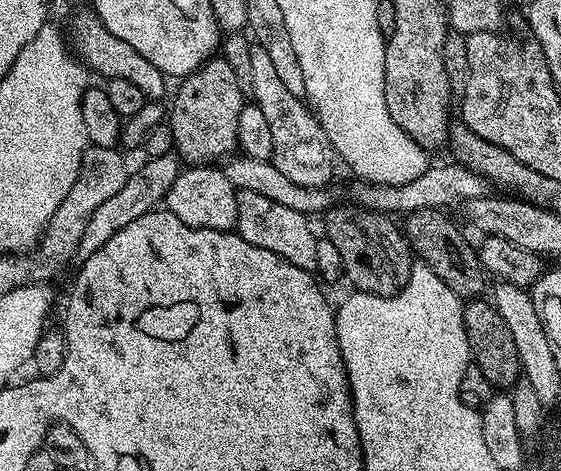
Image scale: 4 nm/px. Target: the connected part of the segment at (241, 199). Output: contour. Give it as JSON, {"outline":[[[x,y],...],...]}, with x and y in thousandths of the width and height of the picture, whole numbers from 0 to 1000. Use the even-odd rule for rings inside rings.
{"outline":[[[428,401],[422,408],[422,473],[419,486],[428,503],[437,507],[437,516],[451,516],[451,524],[472,524],[472,533],[487,533],[487,541],[501,541],[501,550],[508,550],[515,558],[522,558],[522,567],[537,567],[538,571],[554,575],[561,569],[561,544],[565,541],[565,497],[554,488],[549,454],[537,448],[522,448],[522,439],[501,439],[501,431],[487,431],[487,423],[478,423],[472,414],[458,414],[458,406],[437,406]]]}

